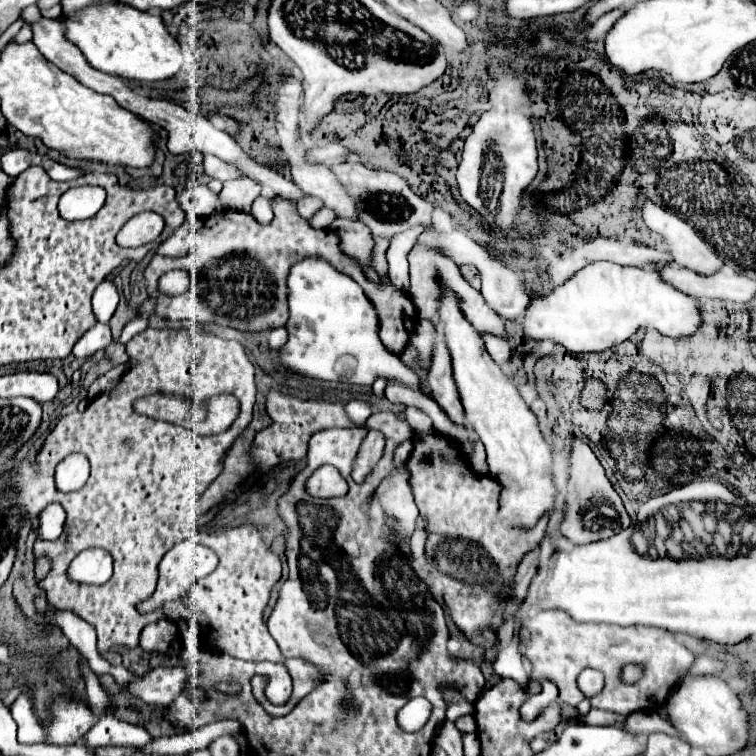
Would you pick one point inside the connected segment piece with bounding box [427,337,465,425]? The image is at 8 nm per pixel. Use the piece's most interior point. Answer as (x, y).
(440, 379)

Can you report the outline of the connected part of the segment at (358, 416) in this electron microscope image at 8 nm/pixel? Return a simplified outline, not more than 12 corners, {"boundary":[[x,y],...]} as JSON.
{"boundary":[[363,399],[347,403],[347,415],[363,425],[371,415],[371,405]]}

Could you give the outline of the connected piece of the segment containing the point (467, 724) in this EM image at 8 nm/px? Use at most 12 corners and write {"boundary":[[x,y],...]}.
{"boundary":[[473,715],[455,721],[461,733],[477,733]]}

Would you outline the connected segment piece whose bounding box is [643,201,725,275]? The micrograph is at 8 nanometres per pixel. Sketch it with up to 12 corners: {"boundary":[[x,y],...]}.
{"boundary":[[647,201],[643,221],[681,267],[713,275],[725,265],[687,221]]}

